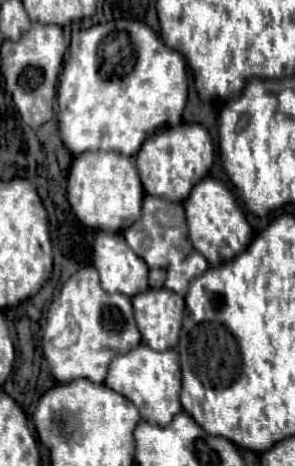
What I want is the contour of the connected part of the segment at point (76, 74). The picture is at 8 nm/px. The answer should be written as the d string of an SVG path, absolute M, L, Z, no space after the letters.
M121 19L73 33L57 89L59 131L73 155L85 151L135 155L153 129L181 123L185 103L183 55L169 49L147 23Z

